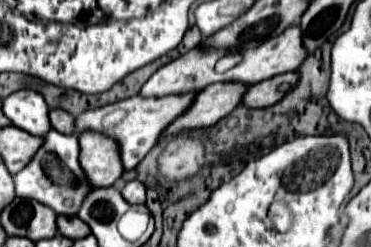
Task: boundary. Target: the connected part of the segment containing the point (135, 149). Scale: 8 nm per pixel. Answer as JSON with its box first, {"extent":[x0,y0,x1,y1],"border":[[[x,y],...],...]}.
{"extent":[75,93,193,169],"border":[[[193,93],[187,95],[171,95],[171,97],[139,97],[133,95],[129,99],[123,101],[115,101],[111,105],[105,107],[97,107],[97,109],[87,109],[83,113],[79,113],[79,117],[75,117],[75,135],[79,137],[85,131],[95,131],[101,135],[107,135],[109,139],[113,139],[119,147],[119,157],[123,163],[123,169],[135,169],[137,163],[151,151],[151,147],[157,143],[161,131],[167,127],[167,121],[177,119],[193,101]]]}

